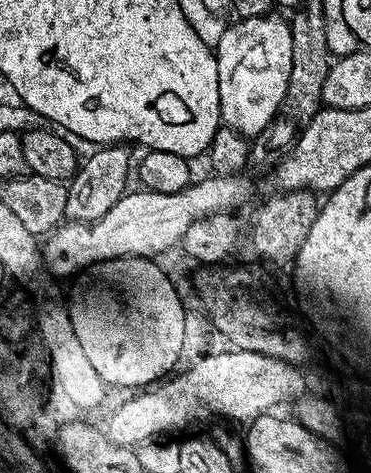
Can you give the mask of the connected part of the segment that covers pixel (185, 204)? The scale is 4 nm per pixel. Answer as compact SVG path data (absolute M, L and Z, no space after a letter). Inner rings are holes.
M215 173L214 178L202 178L191 181L183 190L160 191L149 188L131 189L123 194L104 216L93 220L66 220L54 227L44 238L44 266L54 275L55 279L63 280L77 270L85 271L95 264L125 256L158 256L169 246L178 246L184 232L197 220L215 212L226 212L234 206L246 193L250 186L237 173Z

